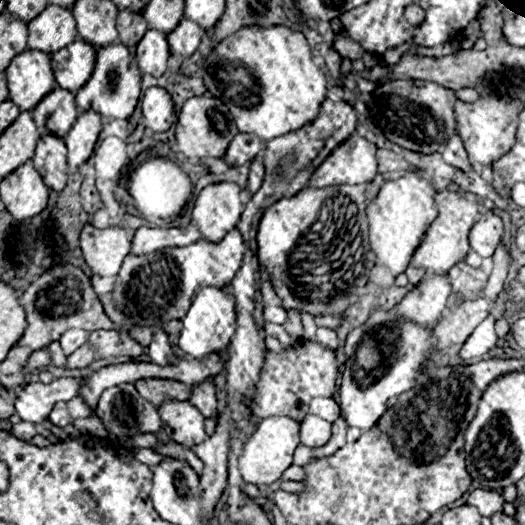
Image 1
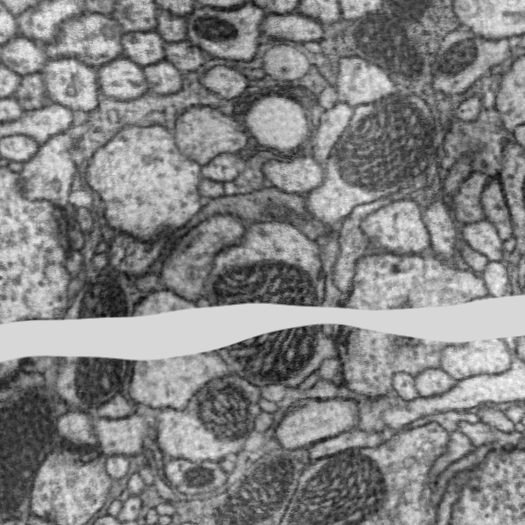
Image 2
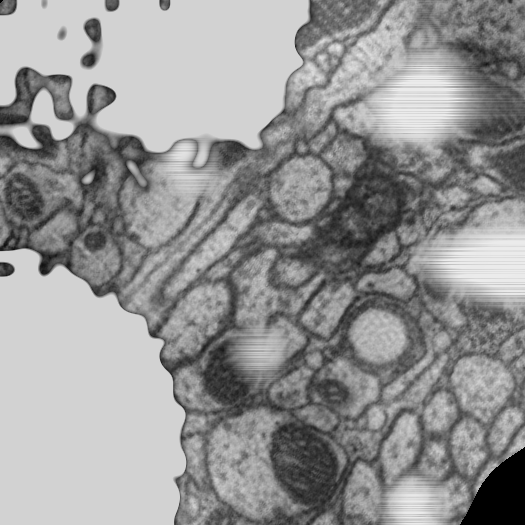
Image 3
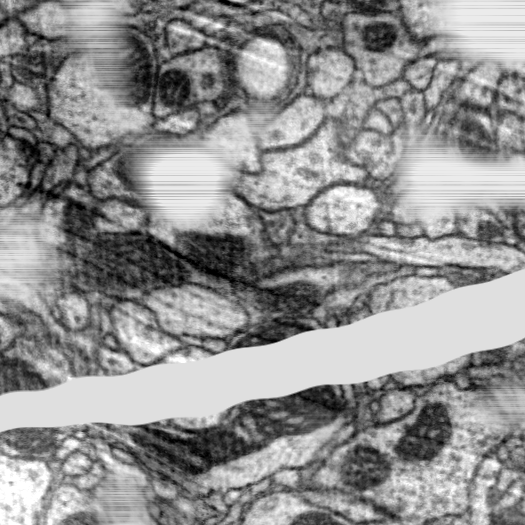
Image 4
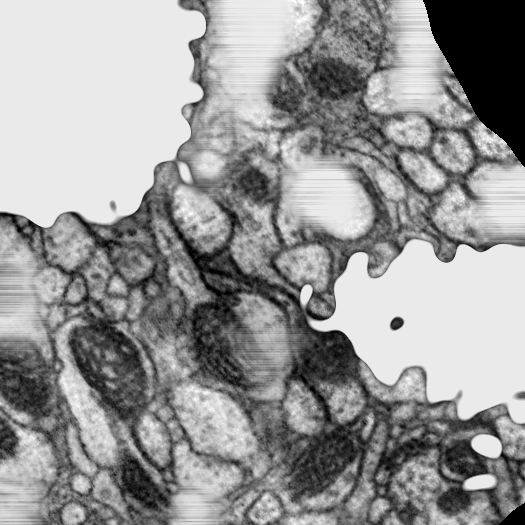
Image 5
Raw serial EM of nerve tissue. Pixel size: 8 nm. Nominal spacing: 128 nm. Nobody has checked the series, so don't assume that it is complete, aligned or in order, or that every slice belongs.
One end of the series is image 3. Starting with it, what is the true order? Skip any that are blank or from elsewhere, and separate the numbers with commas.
3, 4, 5, 1, 2

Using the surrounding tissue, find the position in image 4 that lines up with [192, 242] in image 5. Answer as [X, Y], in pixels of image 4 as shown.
[337, 225]

